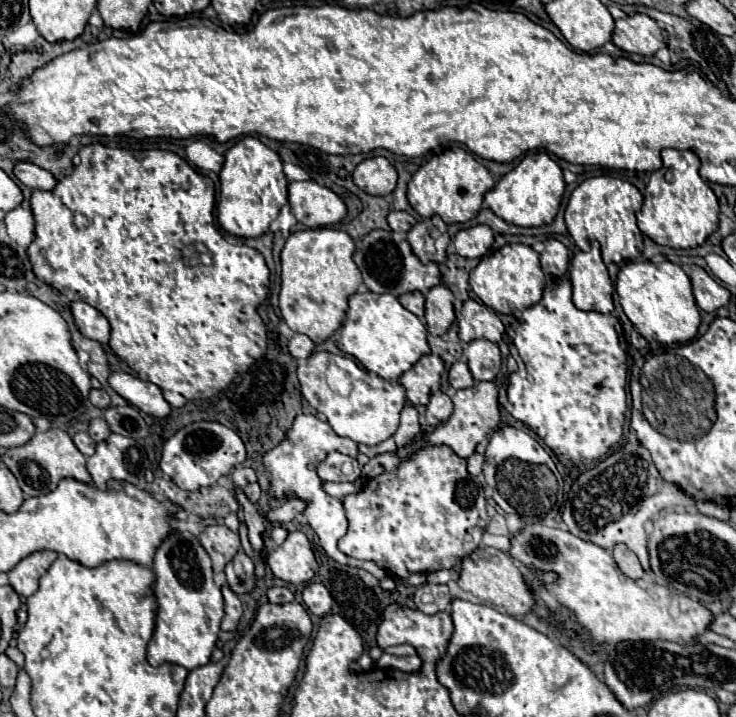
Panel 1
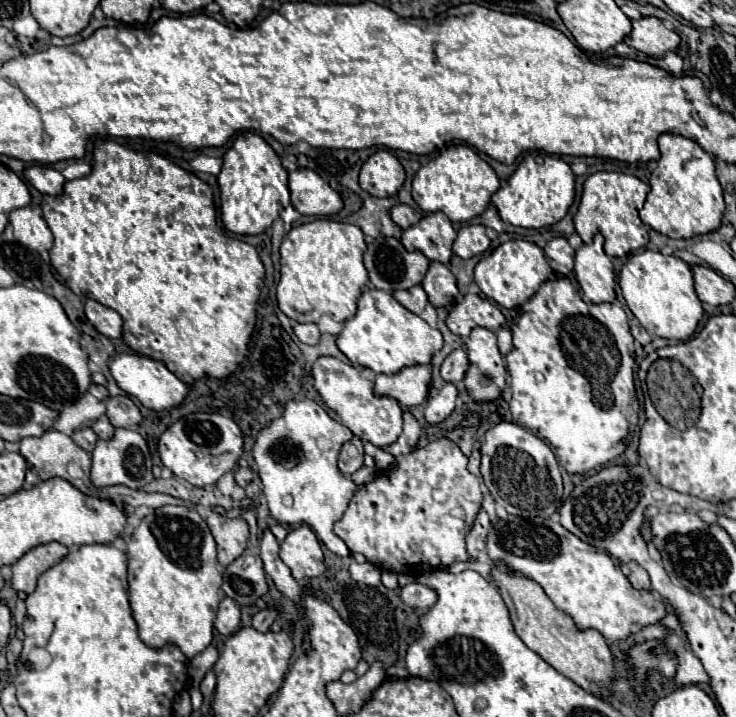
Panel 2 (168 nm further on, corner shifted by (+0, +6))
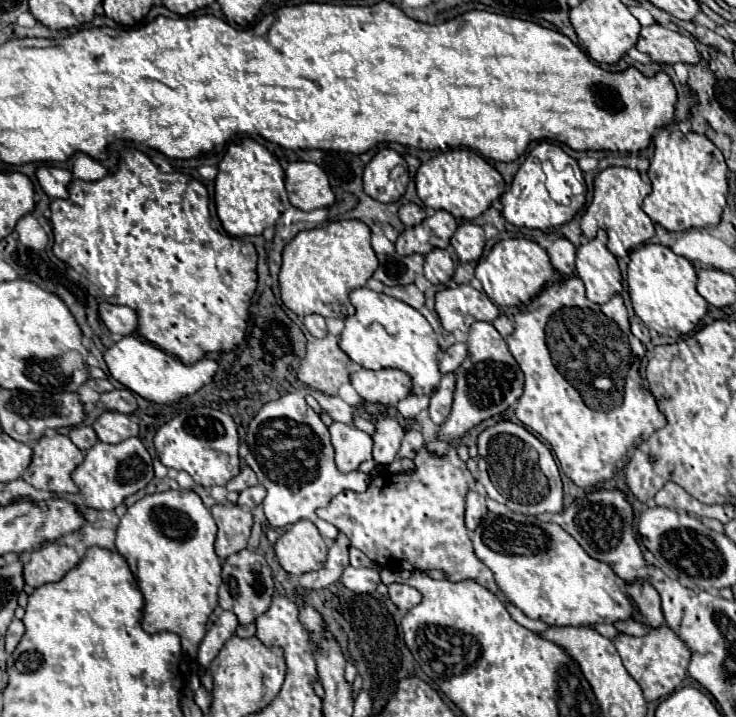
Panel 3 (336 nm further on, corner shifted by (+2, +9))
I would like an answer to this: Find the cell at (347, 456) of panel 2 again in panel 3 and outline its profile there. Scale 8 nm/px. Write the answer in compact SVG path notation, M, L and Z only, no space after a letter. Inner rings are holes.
M333 422L329 432L335 448L335 462L341 472L353 472L361 462L371 458L371 436L363 430L351 424Z

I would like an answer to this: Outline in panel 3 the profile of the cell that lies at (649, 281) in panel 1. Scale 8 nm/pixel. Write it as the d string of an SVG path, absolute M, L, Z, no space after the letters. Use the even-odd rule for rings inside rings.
M645 244L631 252L631 262L627 266L627 286L635 314L649 330L661 336L679 338L693 332L707 312L705 300L695 290L695 270L691 262L673 254L661 244Z

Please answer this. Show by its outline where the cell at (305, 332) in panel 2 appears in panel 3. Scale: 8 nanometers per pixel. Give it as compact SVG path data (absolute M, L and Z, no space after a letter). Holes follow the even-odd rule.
M311 314L311 316L307 316L307 318L303 320L303 324L305 324L305 328L309 330L309 334L315 336L315 338L323 338L323 336L327 334L327 326L325 326L325 318L323 318L323 316Z

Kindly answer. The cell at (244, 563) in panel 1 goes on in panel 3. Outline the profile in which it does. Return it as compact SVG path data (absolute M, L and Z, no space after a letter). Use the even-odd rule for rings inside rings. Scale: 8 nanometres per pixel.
M241 550L237 554L231 554L225 564L223 564L223 584L219 586L219 606L223 610L235 612L239 618L239 624L249 624L255 622L257 616L267 612L271 606L271 596L273 596L273 578L271 578L271 568L265 560L263 554L251 552L251 550Z

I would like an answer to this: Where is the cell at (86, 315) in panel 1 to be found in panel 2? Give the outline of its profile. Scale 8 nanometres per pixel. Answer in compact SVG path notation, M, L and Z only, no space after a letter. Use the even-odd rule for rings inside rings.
M95 299L85 301L85 315L95 325L99 333L103 333L109 339L119 339L123 335L123 319L117 311L97 303Z

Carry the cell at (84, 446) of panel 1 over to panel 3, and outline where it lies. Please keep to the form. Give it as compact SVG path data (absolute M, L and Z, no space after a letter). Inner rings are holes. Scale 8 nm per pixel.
M75 426L75 428L71 428L69 438L81 452L87 452L97 442L97 434L95 434L95 430L91 426Z

